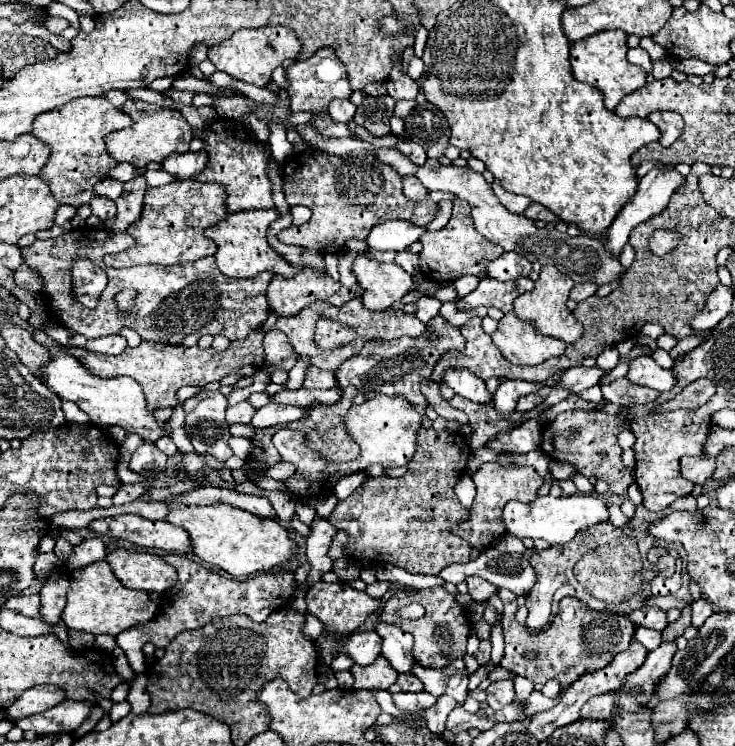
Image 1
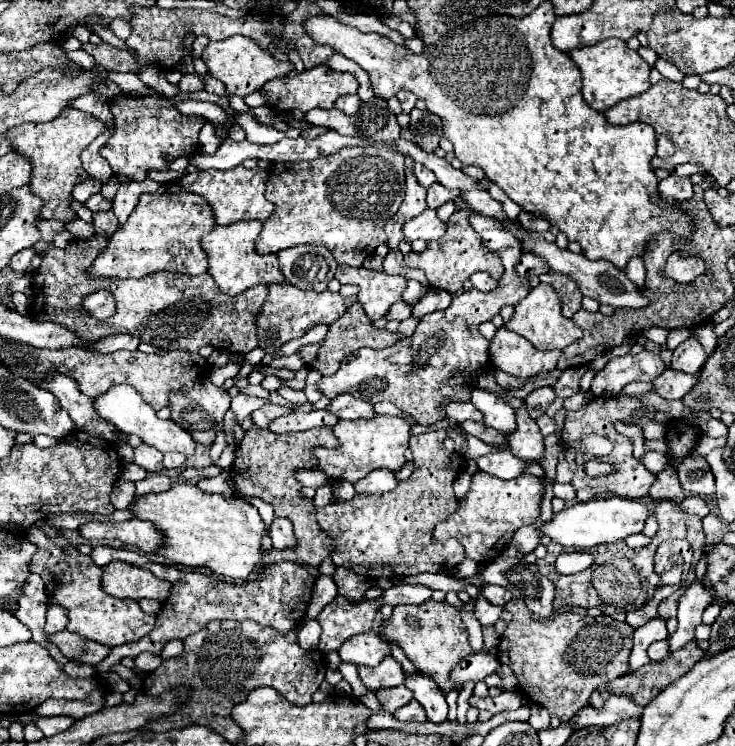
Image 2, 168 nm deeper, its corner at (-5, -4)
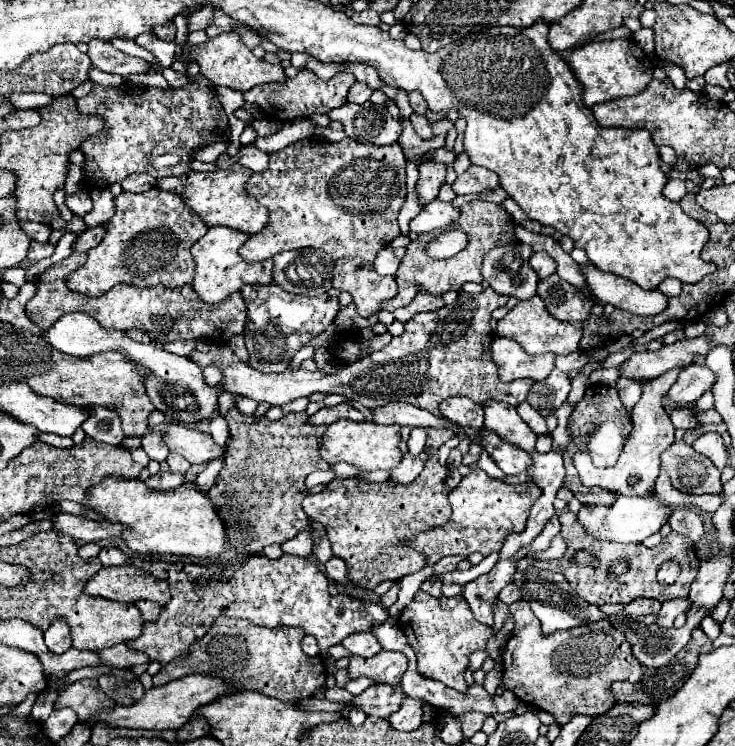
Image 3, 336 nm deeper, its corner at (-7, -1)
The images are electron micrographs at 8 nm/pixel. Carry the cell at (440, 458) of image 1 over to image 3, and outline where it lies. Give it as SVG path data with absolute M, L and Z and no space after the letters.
M428 427L426 433L426 449L430 455L426 459L424 471L410 485L396 485L392 481L362 483L356 479L334 479L322 493L308 495L302 501L306 515L312 521L324 525L334 555L346 561L348 577L352 577L352 581L356 581L362 589L374 589L386 579L398 581L404 575L420 571L426 565L426 559L418 551L410 549L406 541L414 539L422 531L434 529L436 525L444 525L450 519L450 489L446 485L450 469L440 465L438 449L448 439L452 439L454 433L450 429L436 427Z

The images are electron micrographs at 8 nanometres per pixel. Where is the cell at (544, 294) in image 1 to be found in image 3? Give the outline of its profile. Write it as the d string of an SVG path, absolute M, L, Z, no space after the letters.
M534 295L528 301L518 301L518 305L508 311L504 315L504 319L498 321L496 327L498 335L504 337L512 337L514 341L518 341L524 351L528 351L530 355L540 355L540 353L556 353L556 355L566 355L578 349L578 341L582 339L582 329L568 325L564 321L558 321L556 317L550 315L544 299L540 295Z

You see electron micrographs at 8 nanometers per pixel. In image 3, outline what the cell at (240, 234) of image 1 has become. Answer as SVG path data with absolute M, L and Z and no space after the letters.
M210 227L208 233L192 245L190 251L196 261L196 277L192 281L192 287L196 287L196 293L204 301L218 303L218 301L224 301L234 291L240 291L242 285L248 285L248 283L268 285L268 281L272 281L272 259L248 263L240 257L238 251L248 239L250 235L228 229L228 227Z

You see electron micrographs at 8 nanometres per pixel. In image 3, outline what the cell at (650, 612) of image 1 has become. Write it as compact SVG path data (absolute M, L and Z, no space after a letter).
M634 599L624 607L626 615L646 615L646 613L658 613L660 611L660 601L656 599Z

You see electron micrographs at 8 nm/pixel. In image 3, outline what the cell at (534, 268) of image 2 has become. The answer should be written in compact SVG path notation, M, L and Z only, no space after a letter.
M534 253L530 257L530 267L538 273L540 279L544 279L544 277L548 277L548 275L552 275L556 271L556 263L546 253Z

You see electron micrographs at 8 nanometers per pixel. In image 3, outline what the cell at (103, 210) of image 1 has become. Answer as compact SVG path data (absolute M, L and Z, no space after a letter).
M98 225L98 227L86 229L86 231L78 237L78 241L74 243L74 251L90 251L92 247L96 247L96 245L102 241L104 231L106 231L104 225Z

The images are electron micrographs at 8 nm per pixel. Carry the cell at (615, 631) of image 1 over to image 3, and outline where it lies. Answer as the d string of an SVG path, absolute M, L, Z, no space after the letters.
M516 601L510 605L512 617L524 617L528 619L524 625L516 625L506 647L502 653L502 667L504 667L504 677L502 683L506 689L516 693L516 697L532 707L548 711L558 725L564 725L570 721L574 713L582 715L600 715L606 713L612 705L614 699L610 699L610 683L614 681L640 681L642 677L642 667L638 659L632 655L632 645L626 639L626 635L616 629L608 621L592 621L574 629L564 629L564 631L554 631L550 635L544 635L540 629L538 617L532 613L526 601Z

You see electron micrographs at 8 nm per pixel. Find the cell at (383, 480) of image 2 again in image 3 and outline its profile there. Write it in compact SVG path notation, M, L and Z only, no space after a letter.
M426 451L420 453L418 457L412 457L410 453L406 453L406 455L402 457L400 465L394 467L394 469L390 471L390 481L400 483L400 485L408 485L408 483L412 483L412 481L422 473L426 457L428 457Z

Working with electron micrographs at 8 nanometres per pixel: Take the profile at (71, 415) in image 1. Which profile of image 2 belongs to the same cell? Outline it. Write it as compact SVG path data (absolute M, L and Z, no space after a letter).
M142 444L142 446L138 446L134 452L136 452L134 462L136 462L138 466L142 466L144 470L148 470L150 474L162 470L162 452L158 452L156 448L150 448L150 446Z

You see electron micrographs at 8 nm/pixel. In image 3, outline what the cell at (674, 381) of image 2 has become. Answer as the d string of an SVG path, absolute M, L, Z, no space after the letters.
M692 363L680 371L676 383L668 391L668 397L676 405L696 403L702 397L702 393L714 385L714 381L716 381L716 375L708 367L700 367Z

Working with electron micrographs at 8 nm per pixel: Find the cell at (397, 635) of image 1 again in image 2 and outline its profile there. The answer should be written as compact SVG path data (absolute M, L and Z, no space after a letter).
M414 674L408 676L404 686L408 686L414 692L414 698L424 706L426 716L434 724L442 724L448 720L448 704L440 688L434 684L434 680L426 674Z

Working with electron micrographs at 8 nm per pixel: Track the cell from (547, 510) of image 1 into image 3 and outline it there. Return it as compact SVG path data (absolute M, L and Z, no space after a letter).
M620 495L614 505L582 505L578 511L578 523L586 535L596 541L618 541L618 543L642 543L648 535L658 533L658 529L668 521L670 507L656 501L654 497L624 497Z

